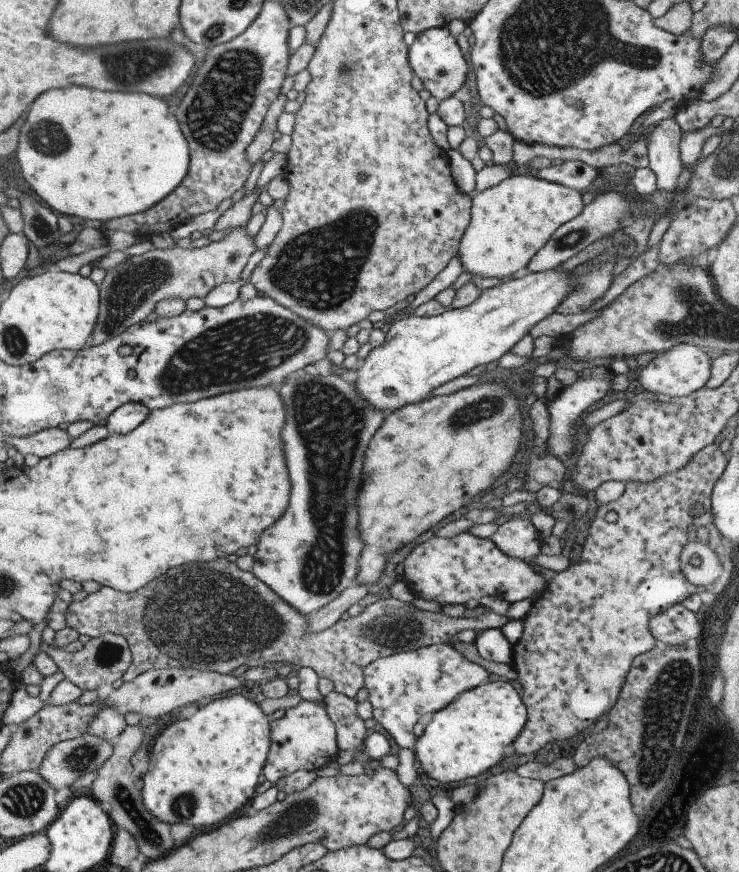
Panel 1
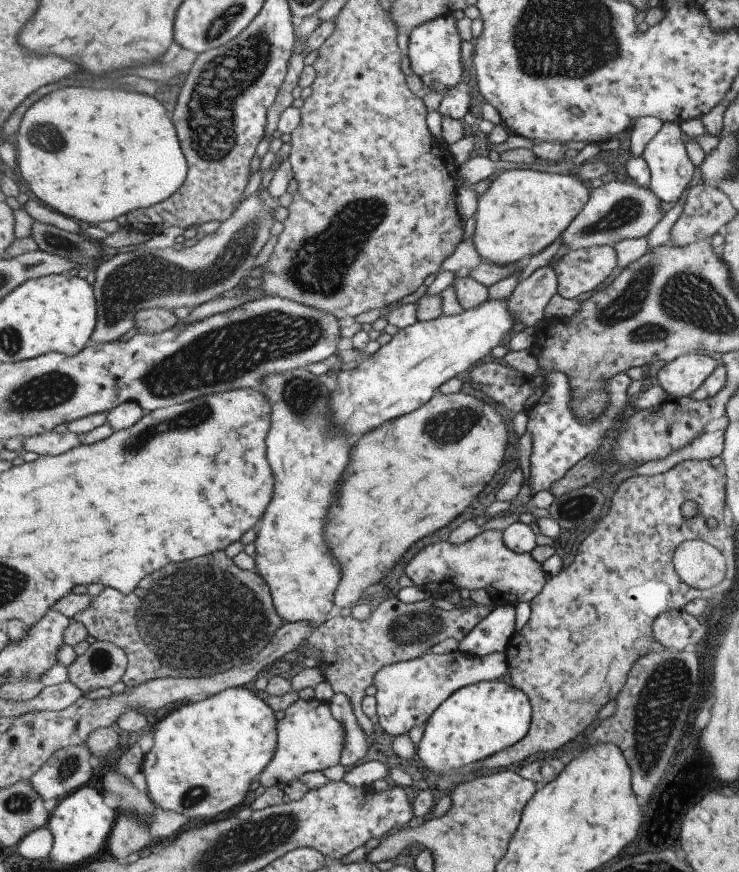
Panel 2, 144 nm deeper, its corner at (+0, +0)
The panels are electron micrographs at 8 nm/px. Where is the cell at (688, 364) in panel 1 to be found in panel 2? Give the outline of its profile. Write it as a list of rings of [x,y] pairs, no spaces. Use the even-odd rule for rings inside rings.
[[[685,354],[665,364],[657,372],[657,382],[665,390],[665,394],[673,400],[681,400],[691,396],[719,366],[713,358],[705,354]]]

